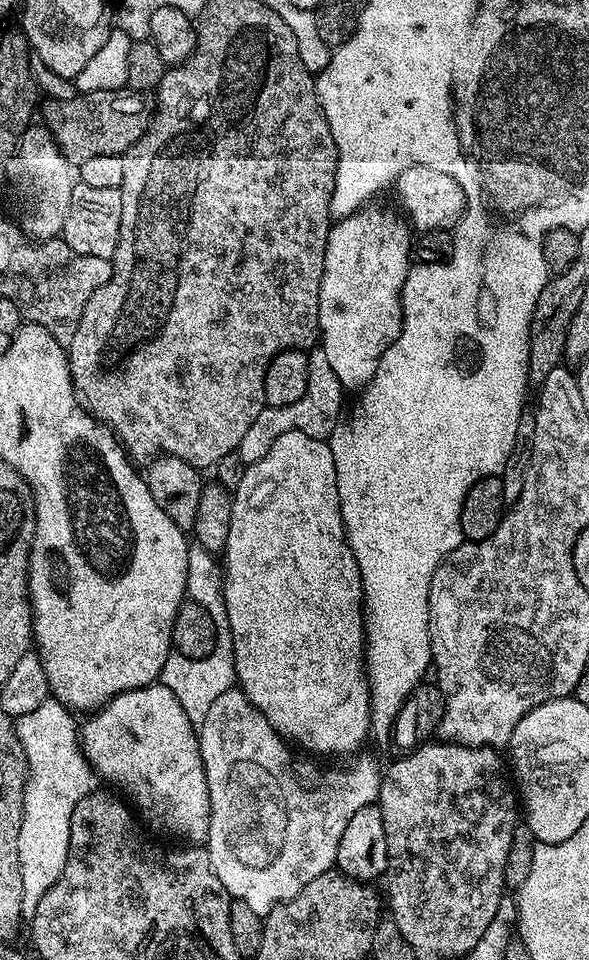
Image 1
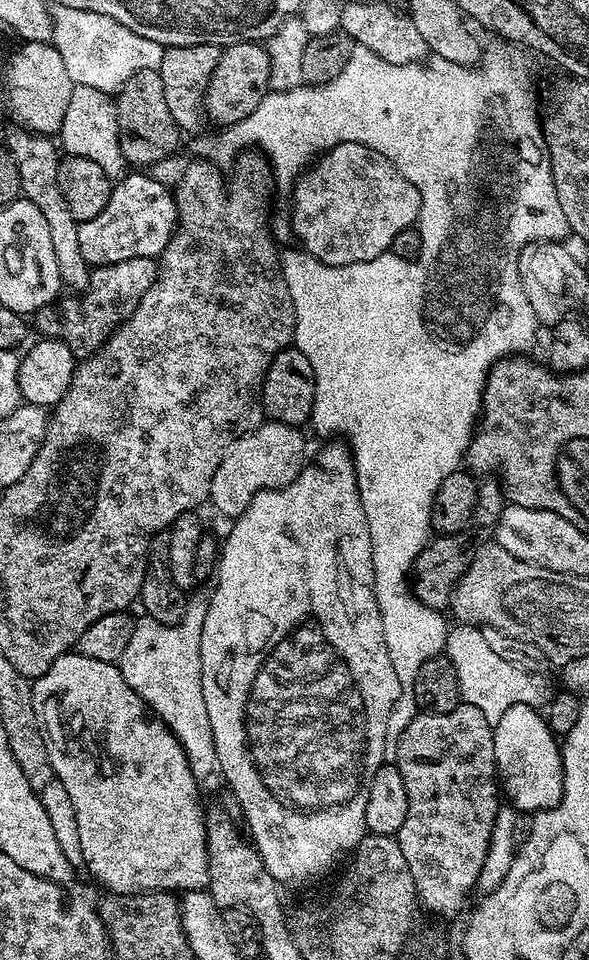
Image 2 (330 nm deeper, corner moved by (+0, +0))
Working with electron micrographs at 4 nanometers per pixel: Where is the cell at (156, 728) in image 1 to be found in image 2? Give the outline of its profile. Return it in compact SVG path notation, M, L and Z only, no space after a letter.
M73 650L65 652L63 656L50 666L50 670L46 674L35 677L32 684L32 701L34 702L34 710L36 711L36 721L40 724L40 731L44 733L46 740L46 750L50 754L50 762L55 779L62 782L62 786L66 786L66 794L70 794L70 802L74 802L74 818L78 826L78 842L80 843L79 859L84 859L84 864L88 867L88 872L113 896L134 896L142 892L170 892L175 893L176 888L180 888L181 893L195 892L197 890L207 889L208 886L208 843L206 842L206 826L204 825L204 814L206 811L205 805L200 805L200 788L201 785L196 780L194 774L191 773L188 765L187 756L184 753L183 747L180 745L178 738L172 733L171 729L165 727L165 724L160 718L153 718L150 715L149 709L146 707L140 696L124 681L123 674L120 672L116 664L107 664L106 662L98 662L98 658L86 658L81 656L79 652Z

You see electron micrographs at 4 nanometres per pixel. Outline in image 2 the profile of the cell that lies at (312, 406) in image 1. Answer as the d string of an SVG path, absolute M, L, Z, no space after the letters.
M265 422L248 435L237 440L222 458L218 470L214 470L214 482L210 486L210 504L224 516L235 518L250 506L250 502L262 490L285 488L298 474L305 471L304 436L299 427L290 424Z

